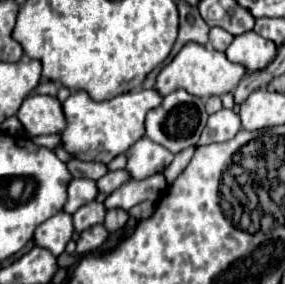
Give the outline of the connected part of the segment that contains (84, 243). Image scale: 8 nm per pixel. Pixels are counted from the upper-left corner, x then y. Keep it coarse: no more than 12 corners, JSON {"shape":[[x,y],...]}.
{"shape":[[102,224],[88,228],[76,240],[80,256],[98,250],[108,238]]}

